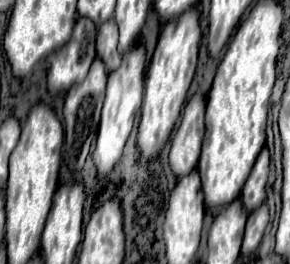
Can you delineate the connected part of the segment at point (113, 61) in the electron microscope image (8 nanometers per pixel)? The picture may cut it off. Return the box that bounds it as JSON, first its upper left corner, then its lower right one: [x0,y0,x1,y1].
[96,19,120,71]

